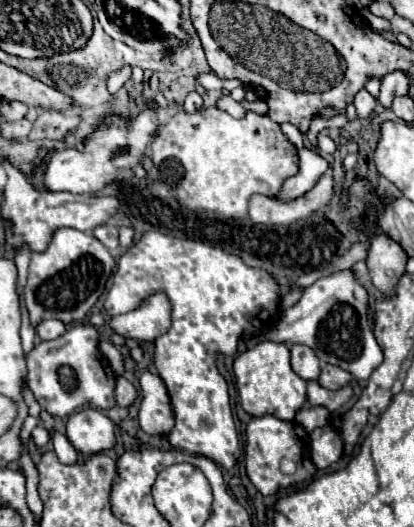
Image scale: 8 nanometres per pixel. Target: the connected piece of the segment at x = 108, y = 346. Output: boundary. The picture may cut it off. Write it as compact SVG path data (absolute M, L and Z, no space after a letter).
M101 340L101 342L99 342L99 350L101 350L103 356L111 362L115 374L121 376L121 374L123 374L123 364L121 364L121 362L123 362L123 354L119 352L119 348L115 348L109 340Z

